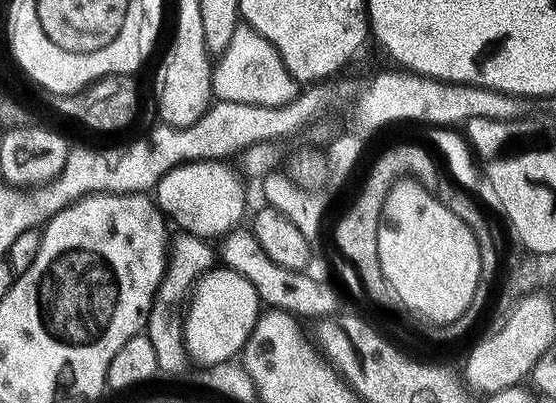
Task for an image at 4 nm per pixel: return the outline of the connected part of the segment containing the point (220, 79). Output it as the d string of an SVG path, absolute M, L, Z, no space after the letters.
M245 23L235 29L229 47L218 58L211 75L211 85L212 94L220 101L257 106L283 106L299 92L298 81L289 75L276 48Z

